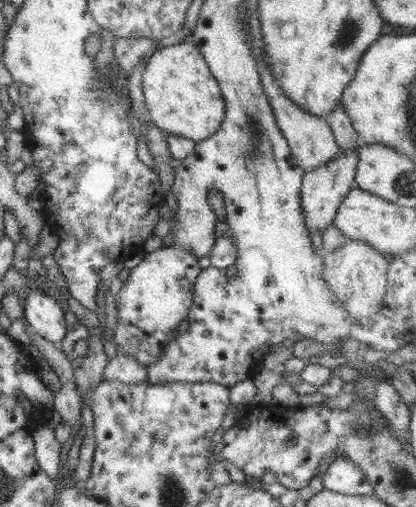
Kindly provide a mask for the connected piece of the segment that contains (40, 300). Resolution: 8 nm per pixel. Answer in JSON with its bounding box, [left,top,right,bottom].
[23,289,67,345]

